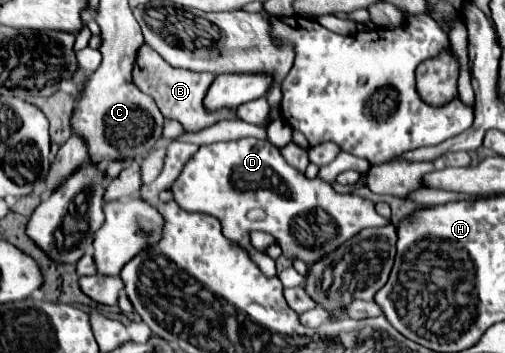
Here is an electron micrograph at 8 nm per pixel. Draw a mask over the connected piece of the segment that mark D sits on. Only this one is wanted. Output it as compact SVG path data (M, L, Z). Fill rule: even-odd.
M254 137L200 147L180 171L176 183L172 183L172 193L182 209L210 213L220 219L224 235L248 249L268 278L277 275L275 260L250 245L250 231L270 233L288 259L298 257L310 265L362 229L390 223L390 219L376 213L370 199L354 193L336 193L330 183L308 179L284 161L278 147Z

